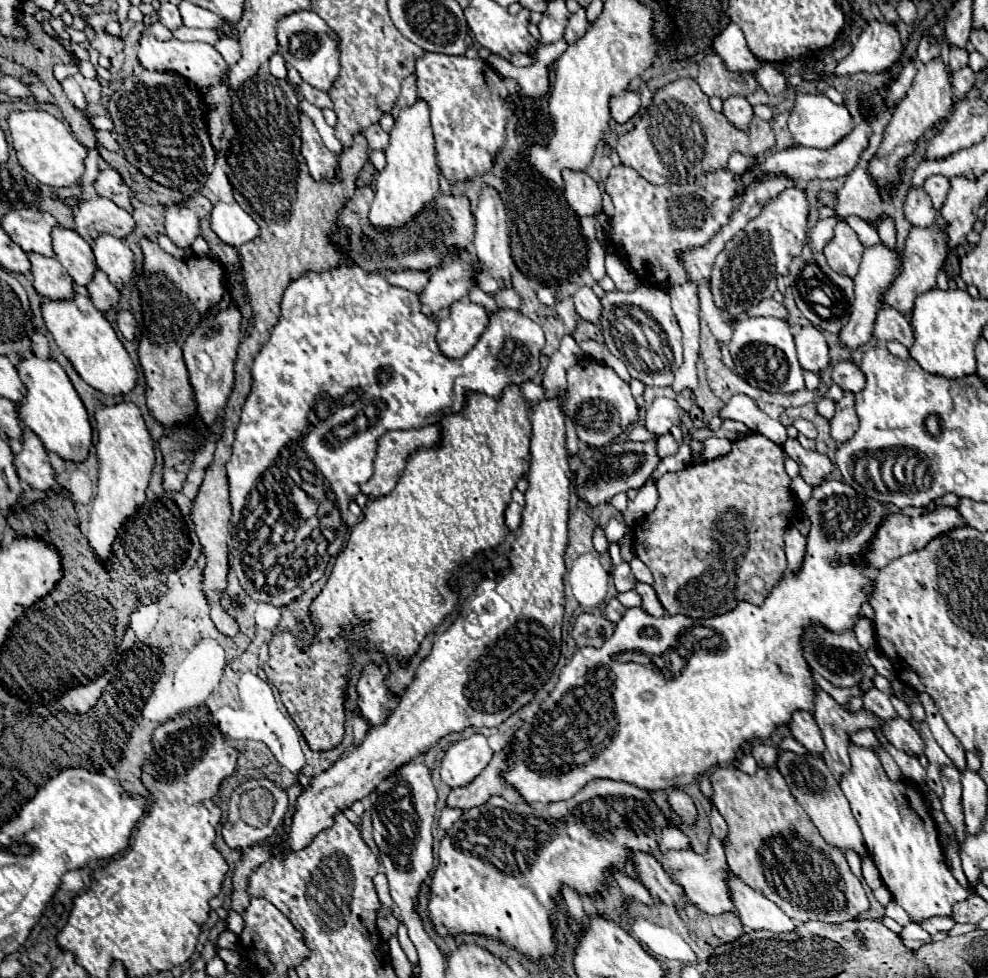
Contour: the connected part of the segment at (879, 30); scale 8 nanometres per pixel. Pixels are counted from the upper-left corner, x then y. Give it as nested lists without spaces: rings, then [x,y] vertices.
[[[872,19],[866,29],[860,33],[858,43],[854,45],[852,59],[850,55],[842,59],[836,67],[836,75],[848,75],[848,73],[880,73],[894,65],[902,53],[902,41],[894,25],[888,25],[886,21]]]

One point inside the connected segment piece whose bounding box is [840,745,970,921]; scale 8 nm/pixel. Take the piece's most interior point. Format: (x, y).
(901, 836)

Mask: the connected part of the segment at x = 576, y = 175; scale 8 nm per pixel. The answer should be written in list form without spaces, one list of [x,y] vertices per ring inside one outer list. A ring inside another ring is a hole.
[[[562,171],[564,197],[578,215],[594,215],[602,211],[602,193],[586,171]]]

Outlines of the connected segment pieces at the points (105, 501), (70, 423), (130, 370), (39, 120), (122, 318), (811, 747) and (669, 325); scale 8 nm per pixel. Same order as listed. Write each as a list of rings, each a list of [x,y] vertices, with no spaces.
[[[126,401],[110,407],[106,405],[98,407],[94,417],[98,425],[98,445],[96,445],[98,489],[88,525],[88,541],[94,547],[100,561],[106,563],[110,557],[112,541],[116,539],[120,525],[126,521],[126,517],[134,515],[136,509],[146,499],[146,489],[156,457],[154,457],[152,435],[144,425],[140,409],[134,403]]]
[[[28,355],[16,363],[16,371],[28,389],[26,397],[16,405],[20,421],[38,435],[46,449],[68,461],[84,461],[92,445],[92,427],[88,413],[64,369],[54,359],[38,359]]]
[[[74,293],[70,299],[44,299],[42,301],[42,319],[46,329],[54,337],[60,351],[68,357],[74,365],[78,375],[98,389],[104,395],[126,395],[136,385],[136,367],[132,365],[126,349],[122,347],[120,339],[116,337],[112,325],[104,319],[100,311],[94,309],[90,297]]]
[[[14,109],[8,115],[8,127],[16,159],[32,177],[50,187],[72,187],[80,183],[86,149],[76,141],[76,137],[64,127],[60,119],[40,109]]]
[[[120,309],[118,315],[116,315],[116,325],[118,325],[118,329],[122,331],[122,335],[128,341],[132,341],[136,337],[136,321],[134,321],[134,317],[132,317],[130,311],[122,311]]]
[[[804,711],[794,713],[788,729],[790,729],[792,737],[794,737],[800,745],[804,745],[804,747],[808,749],[808,753],[812,753],[812,755],[822,755],[822,751],[824,751],[824,741],[822,741],[822,737],[820,737],[820,731],[818,731],[818,725],[816,725],[812,713],[804,713]]]
[[[640,285],[640,287],[636,287],[634,291],[628,291],[628,293],[624,293],[624,291],[606,293],[604,297],[600,297],[600,303],[602,303],[600,329],[602,329],[602,333],[604,333],[604,343],[606,343],[606,347],[610,349],[612,355],[618,357],[618,353],[616,353],[616,351],[618,351],[618,349],[616,349],[616,341],[618,341],[618,339],[622,339],[622,345],[630,345],[630,343],[632,343],[632,337],[618,337],[620,331],[618,331],[618,327],[616,327],[614,307],[618,307],[618,305],[638,305],[644,313],[648,313],[652,319],[656,319],[656,321],[660,323],[662,331],[664,331],[666,337],[668,337],[668,345],[670,345],[670,349],[672,349],[672,353],[674,353],[674,365],[676,365],[676,367],[682,365],[682,331],[680,331],[680,325],[678,325],[678,321],[676,321],[674,311],[672,311],[668,291],[664,291],[664,289],[656,287],[656,285]]]

